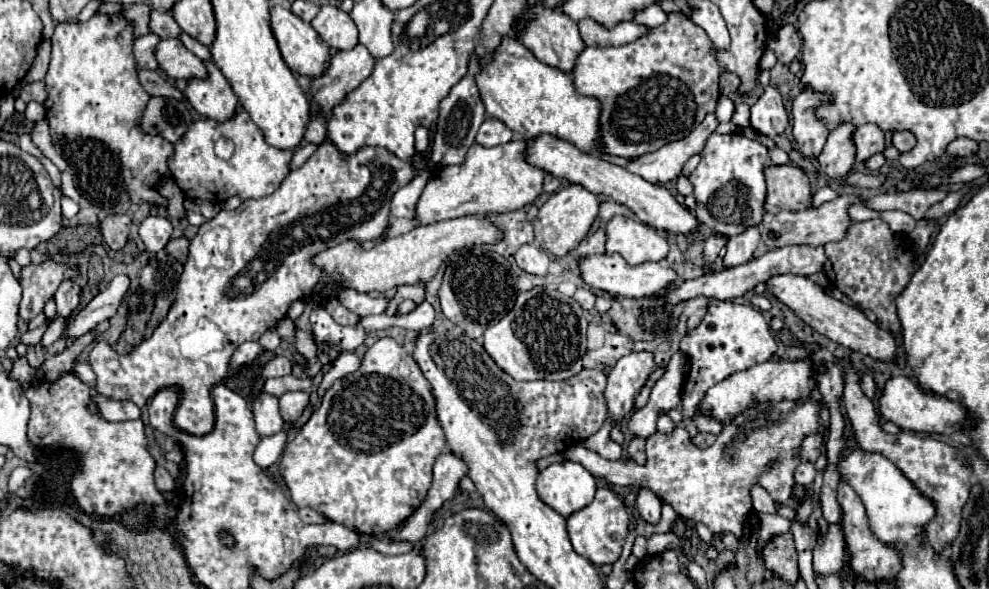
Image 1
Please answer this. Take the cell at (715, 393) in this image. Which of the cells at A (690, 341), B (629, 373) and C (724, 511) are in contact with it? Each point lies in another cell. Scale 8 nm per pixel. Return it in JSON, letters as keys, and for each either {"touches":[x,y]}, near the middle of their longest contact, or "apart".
{"A":{"touches":[727,377]},"B":"apart","C":{"touches":[770,400]}}

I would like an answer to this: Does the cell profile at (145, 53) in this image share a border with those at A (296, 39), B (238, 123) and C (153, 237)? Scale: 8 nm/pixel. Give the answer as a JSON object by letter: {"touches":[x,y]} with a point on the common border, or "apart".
{"A":"apart","B":"apart","C":"apart"}

